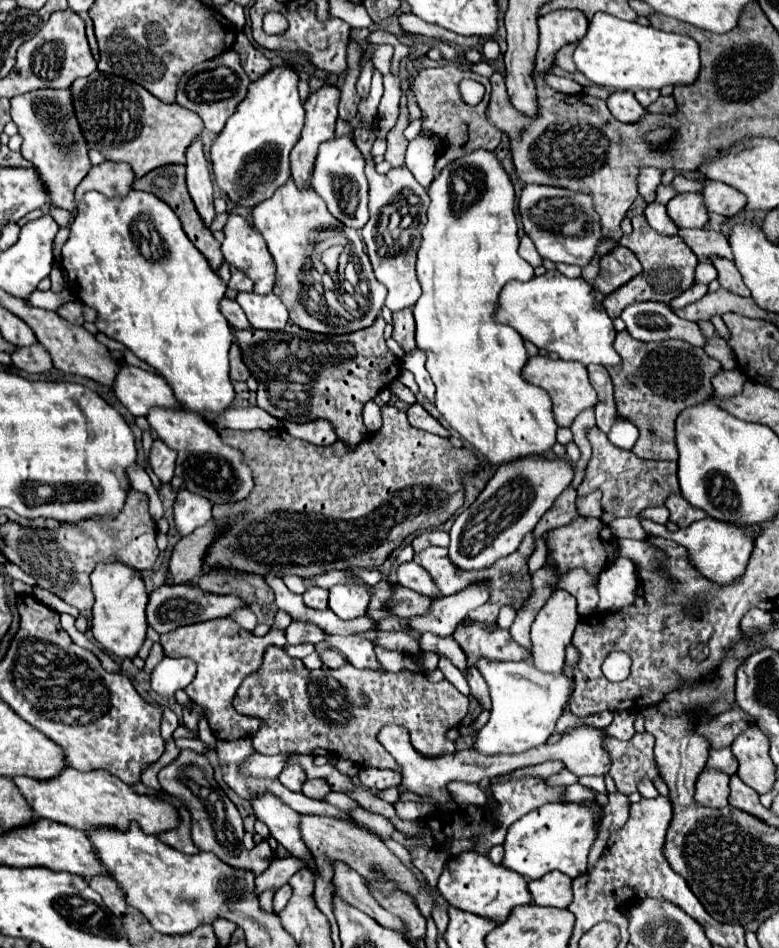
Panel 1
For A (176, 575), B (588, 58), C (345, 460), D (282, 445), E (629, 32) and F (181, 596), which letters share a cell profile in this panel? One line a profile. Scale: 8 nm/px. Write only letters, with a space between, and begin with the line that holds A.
A
B E
C D
F

